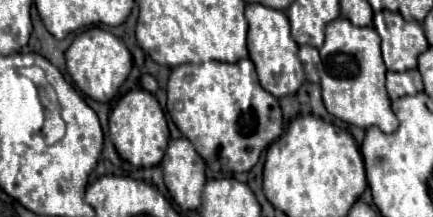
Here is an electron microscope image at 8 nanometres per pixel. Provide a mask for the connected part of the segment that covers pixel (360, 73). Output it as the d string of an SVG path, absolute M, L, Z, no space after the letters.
M344 17L334 19L326 27L326 39L324 39L324 45L320 47L320 57L322 61L318 65L318 75L320 75L320 85L322 85L322 99L330 115L362 129L376 125L384 133L392 133L398 127L398 121L390 109L390 97L386 93L386 65L382 61L380 37L374 27L356 27L348 23L348 19Z

